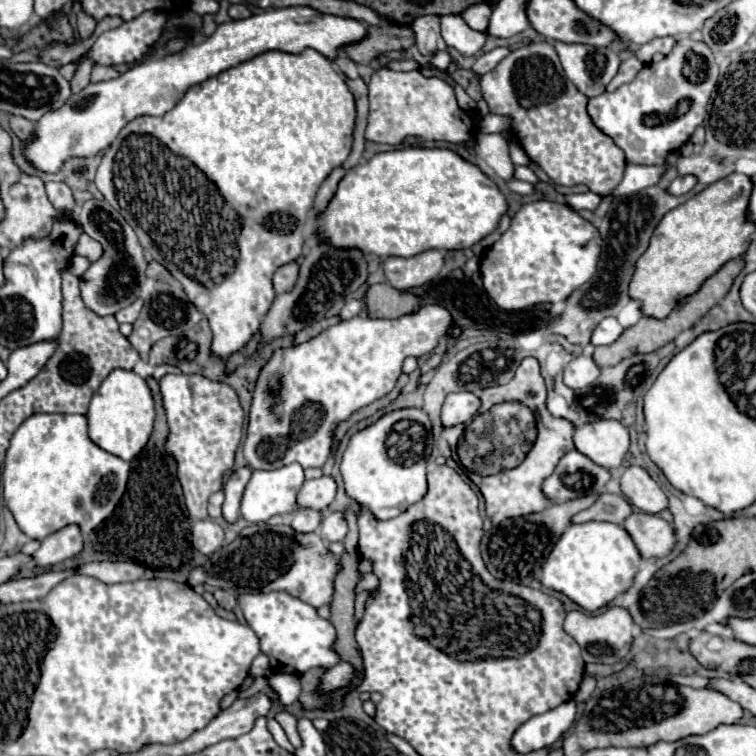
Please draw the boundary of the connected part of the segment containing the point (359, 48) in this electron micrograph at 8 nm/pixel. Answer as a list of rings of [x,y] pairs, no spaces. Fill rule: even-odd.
[[[368,26],[366,36],[360,42],[348,44],[342,52],[356,64],[368,66],[378,54],[388,50],[406,50],[414,46],[414,32],[400,26]]]

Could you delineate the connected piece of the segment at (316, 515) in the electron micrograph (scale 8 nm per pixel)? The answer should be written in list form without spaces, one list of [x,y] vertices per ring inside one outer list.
[[[300,508],[292,516],[292,522],[290,522],[290,526],[296,532],[312,532],[318,528],[318,524],[320,524],[320,512],[312,510],[312,508]]]

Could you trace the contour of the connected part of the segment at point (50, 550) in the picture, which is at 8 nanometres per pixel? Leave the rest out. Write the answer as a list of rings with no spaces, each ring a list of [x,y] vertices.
[[[64,526],[40,542],[40,548],[32,554],[36,566],[54,566],[62,560],[76,556],[82,550],[82,534],[78,526]]]

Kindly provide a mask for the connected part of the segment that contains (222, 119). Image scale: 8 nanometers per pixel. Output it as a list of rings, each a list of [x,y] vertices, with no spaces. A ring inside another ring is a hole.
[[[306,48],[300,54],[272,50],[272,52],[264,52],[256,58],[252,58],[248,62],[242,62],[234,68],[228,68],[222,74],[208,78],[202,84],[192,86],[186,92],[186,96],[164,116],[144,116],[144,118],[132,120],[126,126],[128,130],[132,130],[132,134],[122,136],[122,132],[120,132],[118,138],[112,142],[112,146],[102,156],[102,164],[96,172],[98,190],[104,194],[104,198],[108,198],[124,214],[124,218],[130,222],[130,226],[134,226],[136,230],[144,230],[148,234],[150,244],[152,244],[152,250],[150,250],[152,258],[156,258],[156,262],[160,262],[162,266],[166,266],[172,272],[172,276],[186,288],[186,294],[192,300],[192,304],[202,314],[206,314],[206,318],[210,320],[212,334],[214,334],[214,342],[212,342],[214,354],[228,358],[232,352],[240,350],[252,338],[252,334],[260,328],[262,318],[266,316],[268,308],[274,302],[272,274],[280,266],[294,262],[302,254],[302,228],[312,210],[314,196],[316,196],[320,184],[328,178],[328,174],[334,168],[342,166],[344,160],[348,158],[350,148],[352,148],[354,118],[356,118],[356,108],[352,102],[352,92],[348,90],[344,78],[332,68],[332,62],[328,58],[324,58],[320,52],[316,52],[312,48]],[[272,214],[280,214],[280,218],[284,218],[284,220],[282,222],[264,220]]]

